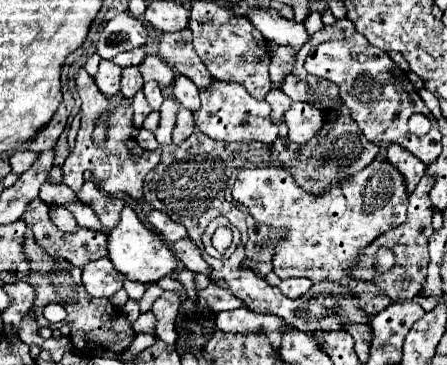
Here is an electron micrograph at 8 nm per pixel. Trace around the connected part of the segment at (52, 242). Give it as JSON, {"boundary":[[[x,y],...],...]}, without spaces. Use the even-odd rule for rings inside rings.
{"boundary":[[[34,198],[28,204],[28,210],[24,212],[22,220],[26,222],[26,226],[30,226],[36,244],[40,244],[52,258],[66,260],[72,266],[82,268],[84,264],[88,264],[92,260],[98,260],[98,258],[102,258],[102,256],[108,254],[108,250],[106,250],[108,248],[106,246],[106,234],[102,234],[102,232],[92,232],[92,230],[86,230],[86,228],[78,228],[74,234],[62,234],[60,230],[56,230],[56,226],[52,224],[52,220],[46,216],[46,204],[40,198]]]}

